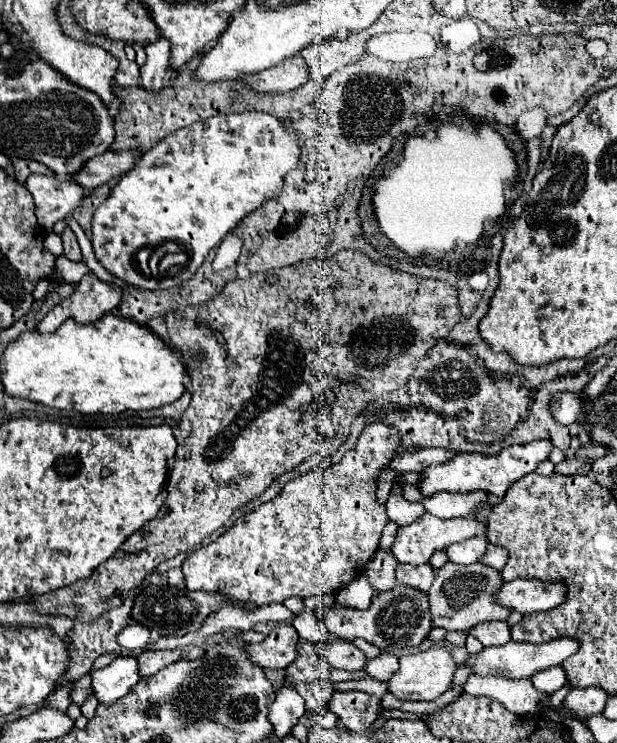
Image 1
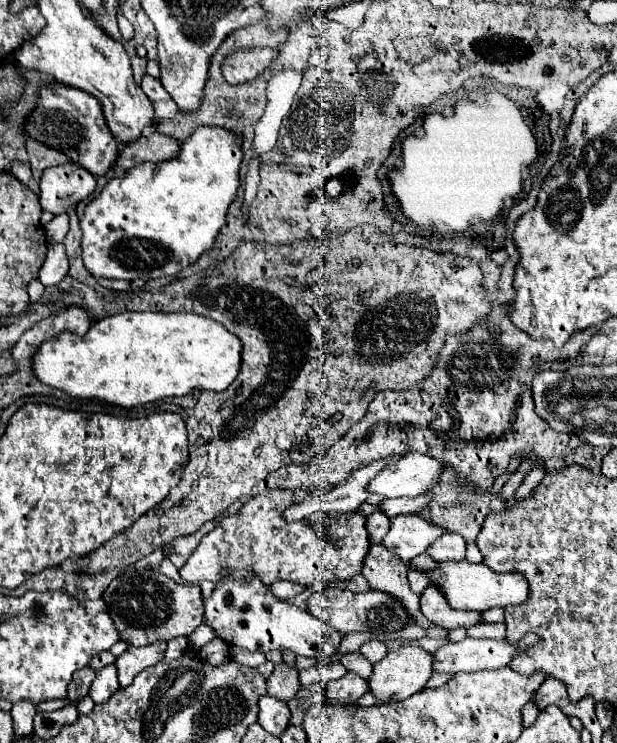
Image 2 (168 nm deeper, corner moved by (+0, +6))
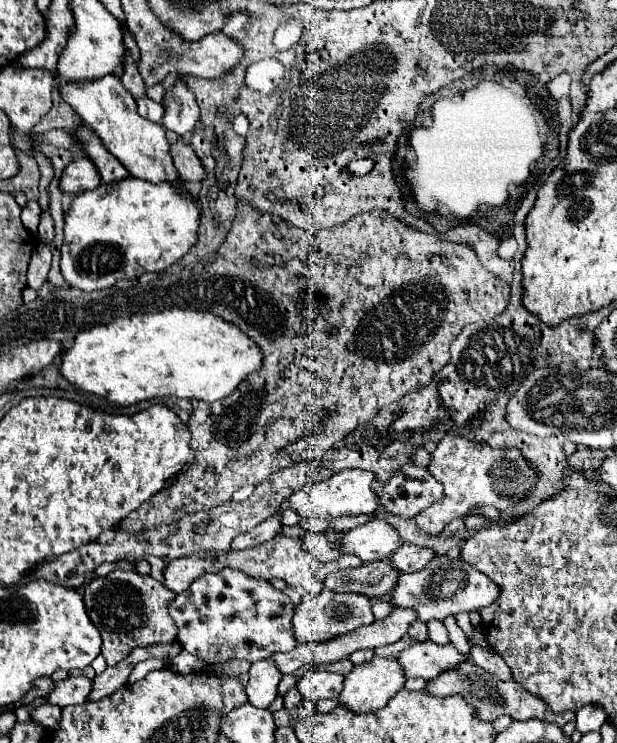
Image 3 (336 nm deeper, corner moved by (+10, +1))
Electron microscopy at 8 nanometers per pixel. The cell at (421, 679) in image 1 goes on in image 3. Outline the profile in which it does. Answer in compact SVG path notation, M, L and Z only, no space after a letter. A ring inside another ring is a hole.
M375 656L371 662L363 662L363 664L353 666L353 670L343 680L343 690L337 696L337 702L355 714L373 712L373 710L383 708L387 704L387 700L403 688L403 684L405 684L405 676L403 676L399 662Z

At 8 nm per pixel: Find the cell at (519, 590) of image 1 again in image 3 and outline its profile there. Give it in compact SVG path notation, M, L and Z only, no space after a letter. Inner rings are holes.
M435 556L423 570L401 574L395 588L391 590L391 604L397 608L411 608L417 612L417 620L443 620L457 612L471 612L489 606L499 596L499 588L493 582L461 560L451 560L447 556Z

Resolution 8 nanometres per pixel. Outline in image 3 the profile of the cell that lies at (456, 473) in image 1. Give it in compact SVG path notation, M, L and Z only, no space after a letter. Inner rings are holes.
M345 470L329 480L305 486L297 492L293 492L287 500L287 506L293 508L301 518L321 518L321 520L333 520L341 516L357 516L357 514L373 514L379 504L377 496L373 494L375 488L375 474L367 470Z

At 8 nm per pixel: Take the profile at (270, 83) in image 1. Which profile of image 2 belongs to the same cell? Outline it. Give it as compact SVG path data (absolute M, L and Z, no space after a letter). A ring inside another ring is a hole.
M269 47L235 51L223 63L223 75L231 85L249 83L249 81L257 79L277 59L277 55L279 55L279 51L269 49Z

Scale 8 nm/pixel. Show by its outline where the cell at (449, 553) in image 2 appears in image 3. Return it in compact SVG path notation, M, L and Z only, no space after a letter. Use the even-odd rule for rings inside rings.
M403 544L399 546L399 550L395 550L391 556L389 556L389 564L405 574L405 572L417 572L421 570L431 558L433 558L433 550L427 550L427 548L419 548L419 546L413 546L413 544Z

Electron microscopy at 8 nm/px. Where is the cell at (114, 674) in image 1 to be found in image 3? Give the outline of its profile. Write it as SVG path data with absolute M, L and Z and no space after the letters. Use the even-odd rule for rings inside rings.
M69 676L69 678L53 684L53 690L47 694L47 702L57 704L59 708L65 708L69 704L85 702L89 692L91 692L91 680L89 678Z

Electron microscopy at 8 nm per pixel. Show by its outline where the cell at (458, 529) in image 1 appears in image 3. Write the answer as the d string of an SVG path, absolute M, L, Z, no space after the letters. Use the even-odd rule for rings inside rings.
M369 520L353 530L327 528L323 534L331 548L339 550L341 554L353 554L363 562L387 560L389 554L401 546L399 534L385 520Z

